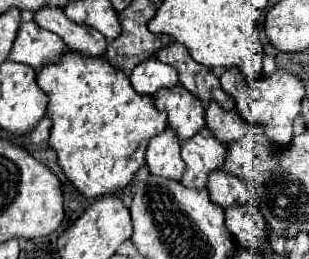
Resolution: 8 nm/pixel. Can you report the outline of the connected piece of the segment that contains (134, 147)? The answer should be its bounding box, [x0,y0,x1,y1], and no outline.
[36,48,166,198]

